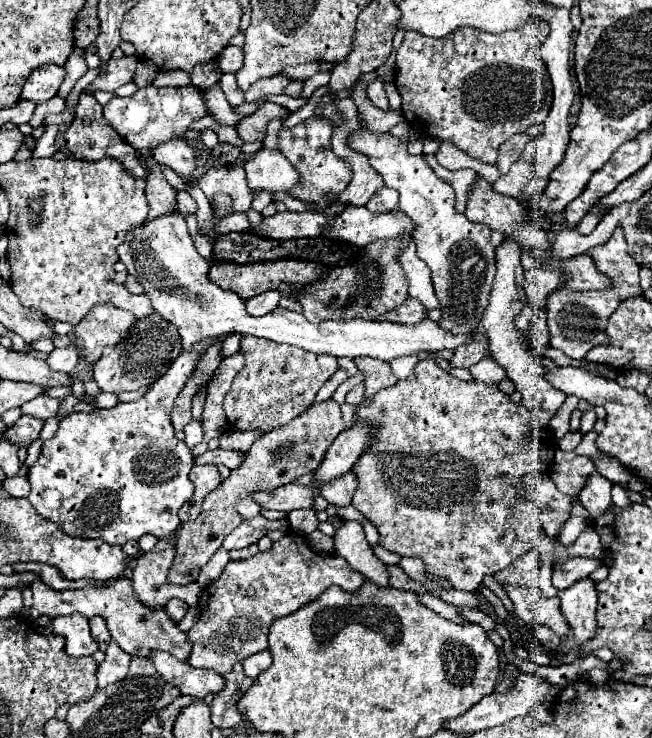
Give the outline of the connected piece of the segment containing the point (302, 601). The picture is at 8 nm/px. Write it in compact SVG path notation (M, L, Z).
M288 531L274 541L270 551L260 551L250 559L230 561L220 579L204 587L198 603L200 619L188 631L188 641L192 643L188 663L226 675L248 655L268 649L268 629L274 619L298 611L332 585L356 593L364 583L366 577L348 567L344 559L338 555L318 555L304 535Z

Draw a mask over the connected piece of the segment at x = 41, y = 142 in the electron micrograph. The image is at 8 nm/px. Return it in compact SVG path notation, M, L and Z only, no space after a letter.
M46 125L46 133L38 139L36 143L36 149L32 153L32 159L40 159L40 157L52 157L56 153L56 147L54 147L54 141L56 141L56 135L60 131L60 125Z

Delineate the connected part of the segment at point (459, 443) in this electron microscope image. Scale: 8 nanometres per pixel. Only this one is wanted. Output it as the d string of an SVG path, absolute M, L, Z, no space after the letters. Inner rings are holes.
M420 361L414 367L414 373L402 381L398 381L396 385L388 387L388 389L380 389L376 395L372 395L370 399L366 399L360 407L356 407L354 411L356 423L374 423L378 427L376 435L374 435L374 443L360 455L360 459L354 463L352 471L356 471L356 479L358 479L358 489L354 493L354 501L352 505L364 513L364 517L368 521L374 523L374 527L380 533L380 545L400 553L404 557L420 557L426 563L426 569L434 575L442 575L446 577L456 589L464 589L464 591L476 591L478 585L482 583L484 575L494 575L496 571L508 567L514 559L518 559L522 553L526 553L528 549L534 547L534 539L542 537L546 531L542 527L542 523L538 521L538 513L542 507L530 503L530 501L522 501L518 497L518 493L522 491L522 475L524 473L532 473L532 471L546 471L548 465L544 465L546 459L546 443L548 443L548 421L550 415L548 413L540 413L534 415L532 411L528 411L524 405L516 405L510 401L510 397L506 393L502 393L498 389L496 383L488 385L482 381L460 381L456 377L452 377L448 371L440 369L434 361Z

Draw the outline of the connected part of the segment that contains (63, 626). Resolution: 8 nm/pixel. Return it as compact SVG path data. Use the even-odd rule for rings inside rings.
M82 615L56 617L54 619L54 635L62 635L66 641L66 651L72 657L84 657L98 651L98 643L90 637L88 619Z

